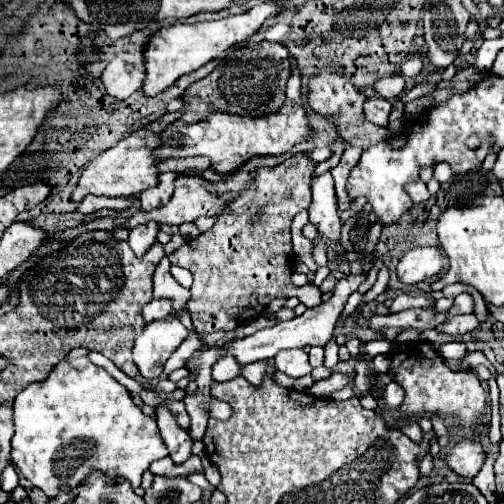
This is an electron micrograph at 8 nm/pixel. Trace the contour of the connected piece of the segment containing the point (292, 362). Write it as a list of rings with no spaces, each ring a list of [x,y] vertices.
[[[283,349],[275,355],[275,367],[289,377],[301,377],[311,373],[307,353],[303,349]]]

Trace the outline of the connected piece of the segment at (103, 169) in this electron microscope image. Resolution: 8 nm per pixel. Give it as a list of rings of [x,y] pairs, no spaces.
[[[139,129],[133,131],[131,135],[123,137],[117,145],[97,153],[87,167],[81,171],[81,177],[77,181],[77,187],[71,193],[71,199],[79,203],[85,195],[105,195],[105,197],[129,197],[137,195],[143,189],[149,189],[157,185],[157,175],[159,171],[155,169],[155,163],[159,161],[151,149],[159,145],[157,135],[151,129]]]

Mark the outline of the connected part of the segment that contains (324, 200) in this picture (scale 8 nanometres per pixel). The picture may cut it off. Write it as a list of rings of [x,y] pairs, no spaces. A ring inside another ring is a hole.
[[[329,171],[315,175],[311,181],[313,191],[313,203],[309,207],[309,221],[319,229],[323,237],[329,237],[331,243],[335,243],[341,235],[341,219],[337,209],[337,197],[333,187],[333,177]]]

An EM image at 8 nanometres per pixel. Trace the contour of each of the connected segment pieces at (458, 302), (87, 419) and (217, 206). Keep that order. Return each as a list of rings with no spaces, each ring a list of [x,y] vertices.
[[[461,293],[461,295],[457,295],[457,297],[455,297],[453,307],[447,311],[447,319],[445,319],[441,325],[437,325],[435,329],[441,333],[443,325],[445,325],[453,315],[457,315],[457,313],[471,313],[471,311],[473,311],[473,297],[471,297],[469,293]]]
[[[87,357],[61,361],[45,381],[25,387],[13,403],[15,409],[15,435],[11,439],[11,461],[19,473],[35,487],[43,489],[47,497],[55,497],[59,489],[71,489],[91,469],[105,471],[109,477],[123,475],[131,481],[133,489],[141,485],[141,475],[155,459],[169,455],[153,417],[141,413],[131,401],[129,391],[117,383],[103,367],[93,365]]]
[[[181,177],[181,181],[175,183],[175,191],[169,199],[169,203],[143,211],[139,209],[135,215],[127,217],[123,227],[135,229],[141,223],[157,221],[167,225],[181,225],[187,221],[195,221],[201,215],[219,215],[225,207],[225,201],[219,199],[209,183],[201,177]]]

